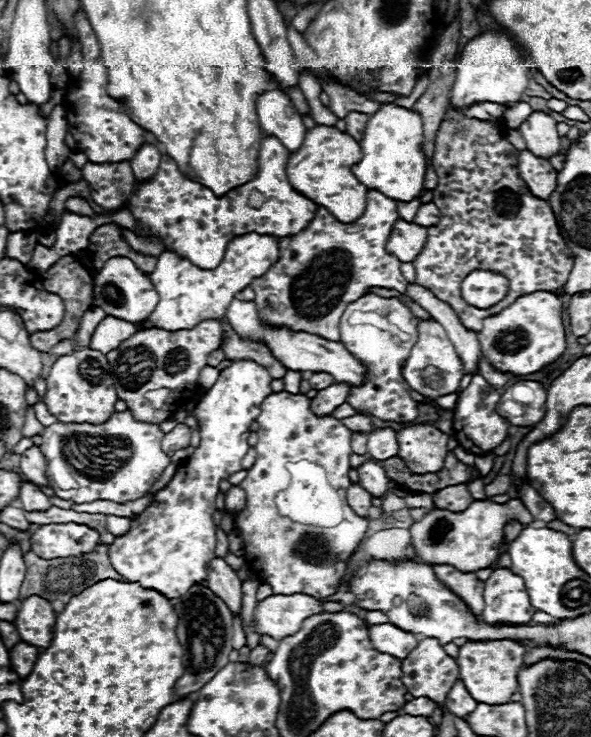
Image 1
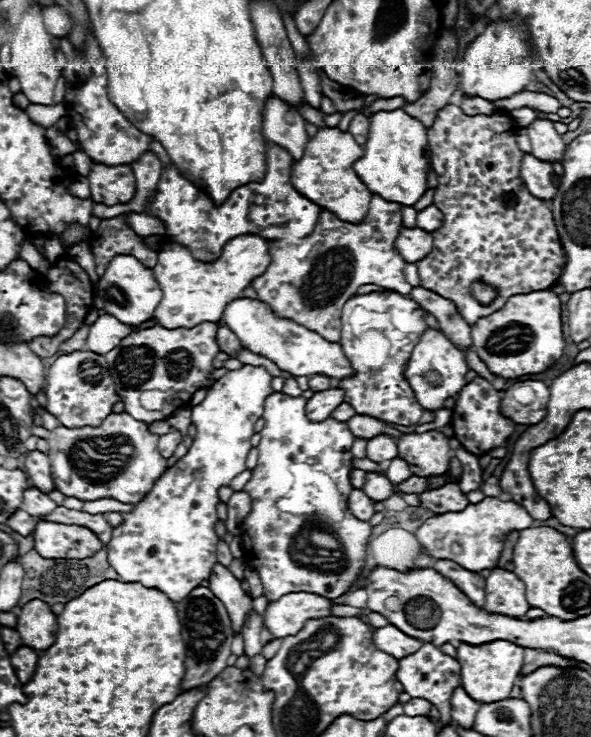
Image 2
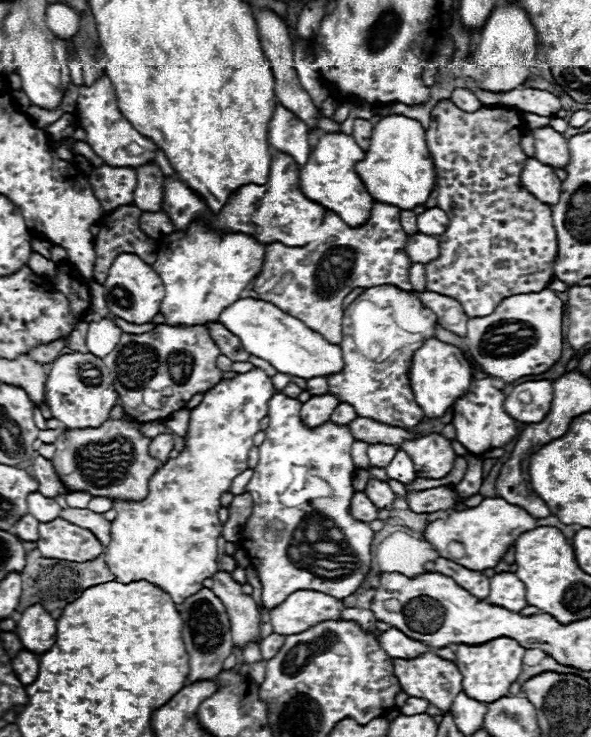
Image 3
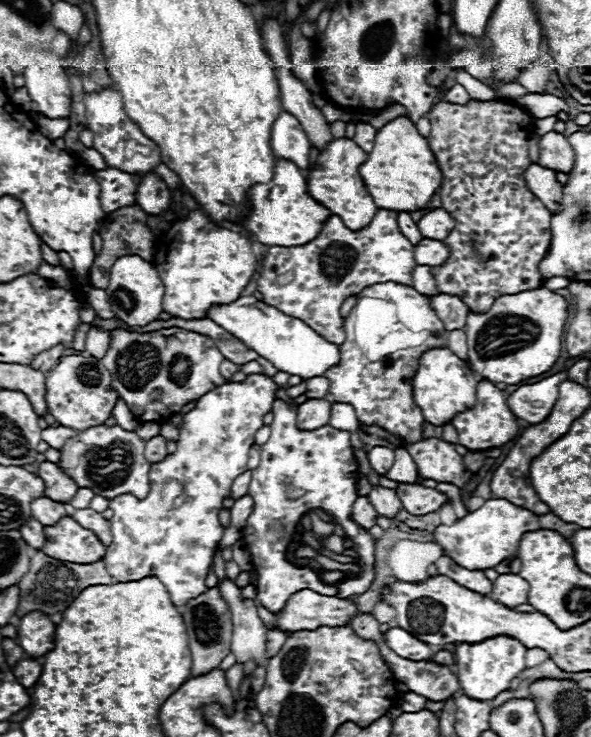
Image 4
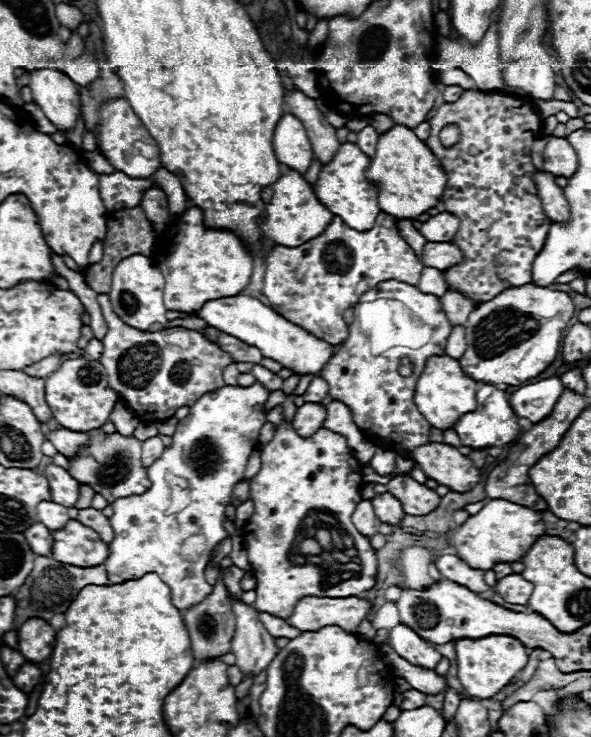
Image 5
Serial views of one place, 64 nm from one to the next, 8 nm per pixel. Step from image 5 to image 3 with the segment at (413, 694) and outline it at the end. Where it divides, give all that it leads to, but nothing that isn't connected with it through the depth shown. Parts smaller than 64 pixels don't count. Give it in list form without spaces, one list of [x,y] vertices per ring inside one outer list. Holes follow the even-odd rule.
[[[410,696],[410,698],[406,700],[406,704],[400,708],[400,712],[402,712],[402,714],[422,714],[422,712],[426,712],[426,708],[428,708],[428,702],[426,702],[424,698],[414,698],[414,696]]]

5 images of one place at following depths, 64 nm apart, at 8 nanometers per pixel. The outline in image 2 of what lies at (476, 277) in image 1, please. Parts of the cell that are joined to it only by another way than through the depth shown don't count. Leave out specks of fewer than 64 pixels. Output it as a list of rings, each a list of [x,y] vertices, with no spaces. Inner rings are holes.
[[[472,282],[470,284],[470,292],[472,292],[472,296],[480,302],[480,304],[490,304],[496,296],[498,296],[498,290],[496,288],[492,288],[492,286],[488,286],[488,284],[482,284],[482,282]]]

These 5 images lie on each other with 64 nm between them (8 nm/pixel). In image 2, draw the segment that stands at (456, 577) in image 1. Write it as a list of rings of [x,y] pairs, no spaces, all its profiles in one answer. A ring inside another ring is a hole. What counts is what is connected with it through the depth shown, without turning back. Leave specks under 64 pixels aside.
[[[438,560],[434,564],[434,570],[440,572],[444,578],[448,578],[458,590],[462,590],[476,606],[484,606],[484,592],[486,592],[486,580],[478,576],[476,572],[462,570],[456,562],[450,560]]]

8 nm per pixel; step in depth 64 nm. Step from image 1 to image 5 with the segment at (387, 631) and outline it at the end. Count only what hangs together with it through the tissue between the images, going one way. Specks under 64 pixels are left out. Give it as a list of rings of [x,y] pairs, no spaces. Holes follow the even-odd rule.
[[[394,626],[388,634],[388,644],[394,648],[394,652],[408,662],[414,662],[418,666],[426,668],[436,668],[440,660],[440,652],[436,652],[430,642],[422,640],[414,630],[408,626]]]

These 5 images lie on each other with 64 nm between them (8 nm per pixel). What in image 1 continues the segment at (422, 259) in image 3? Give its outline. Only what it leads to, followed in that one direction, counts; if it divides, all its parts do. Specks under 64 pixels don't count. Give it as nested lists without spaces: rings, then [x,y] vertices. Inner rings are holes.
[[[400,218],[396,220],[388,236],[386,250],[394,254],[400,262],[412,262],[424,244],[426,244],[426,228]]]

